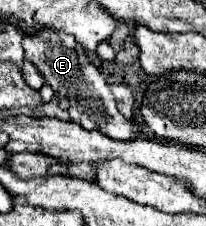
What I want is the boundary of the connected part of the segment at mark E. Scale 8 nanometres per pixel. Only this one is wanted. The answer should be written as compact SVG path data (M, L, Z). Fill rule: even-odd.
M47 30L37 36L23 38L23 48L25 48L25 60L35 64L35 68L45 78L45 84L49 84L57 94L57 100L61 102L63 98L69 98L67 112L71 116L71 122L83 126L85 130L97 130L113 140L133 138L131 122L125 120L117 110L109 84L105 82L103 74L89 62L85 48L81 48L81 44L77 44L73 36Z

